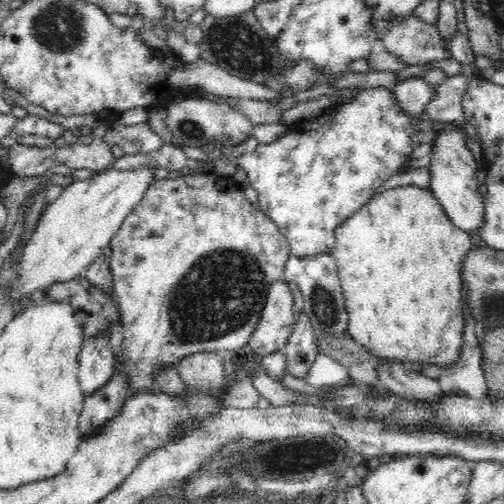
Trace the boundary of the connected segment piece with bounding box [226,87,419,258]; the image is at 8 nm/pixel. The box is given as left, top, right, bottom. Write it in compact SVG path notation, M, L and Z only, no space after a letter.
M386 87L368 88L358 92L352 102L346 104L338 104L330 106L323 111L322 114L316 118L309 118L302 122L296 122L289 126L285 134L281 135L277 140L269 144L258 144L252 153L245 153L243 155L228 155L228 159L234 166L242 168L247 172L249 184L257 190L257 200L259 208L270 220L276 224L278 230L286 237L289 244L290 255L308 258L308 256L316 256L318 254L332 254L334 250L335 238L334 230L342 224L342 220L350 218L354 212L360 210L375 194L377 188L384 184L392 175L400 170L401 166L407 161L407 158L412 154L412 132L419 131L418 128L412 127L412 118L403 111L396 101L396 92Z

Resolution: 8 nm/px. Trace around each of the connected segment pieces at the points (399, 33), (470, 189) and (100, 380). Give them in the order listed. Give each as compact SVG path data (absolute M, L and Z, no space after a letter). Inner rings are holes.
M416 16L392 18L390 21L392 24L384 34L383 43L386 50L407 66L447 58L437 25L426 24Z
M447 127L438 130L437 137L431 146L432 156L429 166L430 184L428 188L433 192L437 201L442 205L448 218L456 227L470 234L478 233L484 220L483 197L478 193L481 182L476 172L479 171L479 161L466 146L466 133L458 127Z
M108 337L83 340L79 357L79 383L83 394L94 394L115 372L115 357Z

